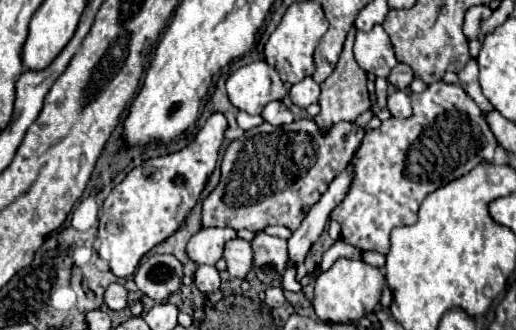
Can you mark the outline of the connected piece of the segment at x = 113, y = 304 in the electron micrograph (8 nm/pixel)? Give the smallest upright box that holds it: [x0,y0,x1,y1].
[104,284,128,310]

